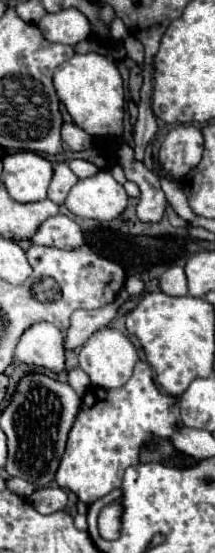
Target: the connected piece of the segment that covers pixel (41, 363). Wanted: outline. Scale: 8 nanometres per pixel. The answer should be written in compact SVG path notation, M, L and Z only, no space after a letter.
M48 322L30 326L16 346L16 360L28 366L46 368L54 374L64 372L66 350L62 332Z

